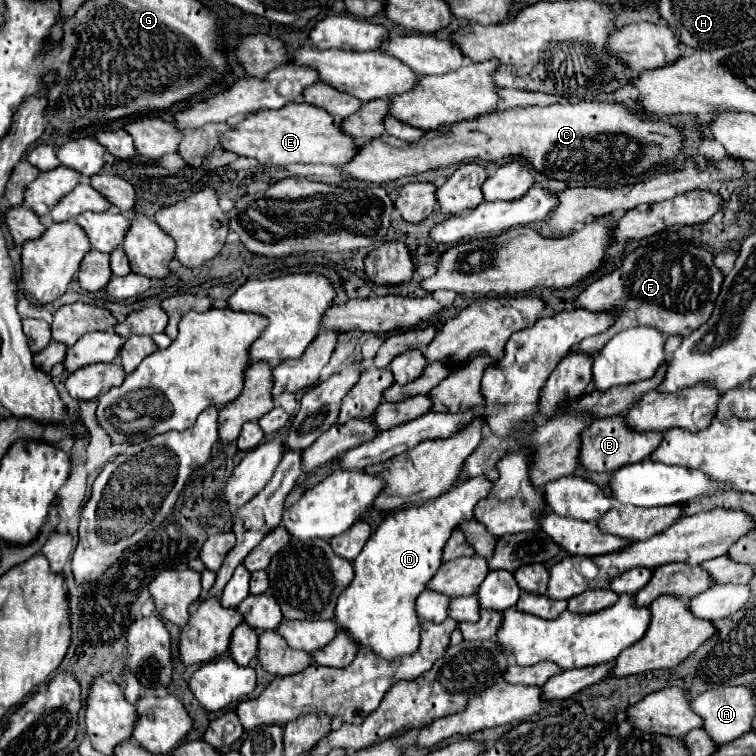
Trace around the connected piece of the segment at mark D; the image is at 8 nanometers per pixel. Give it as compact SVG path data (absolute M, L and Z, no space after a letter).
M484 476L468 478L454 486L450 492L430 500L424 506L410 506L402 508L388 518L382 520L378 530L368 538L364 550L354 560L354 580L350 586L340 594L336 604L336 620L338 626L348 630L348 634L360 644L370 646L378 656L392 660L392 656L406 656L416 652L420 644L420 618L416 614L416 598L426 590L426 584L432 580L436 570L442 564L444 544L448 542L450 534L460 522L474 518L474 506L492 490L492 482Z

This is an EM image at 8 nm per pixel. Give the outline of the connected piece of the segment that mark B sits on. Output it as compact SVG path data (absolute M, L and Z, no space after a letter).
M624 414L620 416L608 416L598 418L592 422L592 426L582 436L582 448L580 448L580 462L582 468L592 472L614 472L626 464L636 464L650 456L662 442L662 432L638 432L626 424Z

